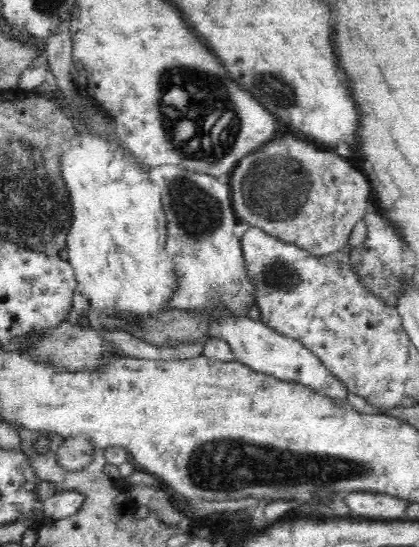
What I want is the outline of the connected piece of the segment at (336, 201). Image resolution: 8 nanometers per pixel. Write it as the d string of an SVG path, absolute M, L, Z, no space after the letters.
M285 134L285 136L281 136L281 138L273 137L258 151L249 154L249 156L245 156L237 165L235 172L232 172L233 178L230 179L229 183L232 190L232 205L235 216L237 217L237 222L245 222L245 224L249 224L251 227L257 227L263 230L269 237L275 237L283 242L298 246L319 258L346 249L351 232L353 232L359 220L366 216L365 207L367 206L369 191L373 187L373 178L371 174L363 173L363 171L353 168L353 162L343 160L343 158L349 158L349 156L341 156L341 154L337 154L335 150L331 150L331 152L321 152L313 142L299 140L299 138L291 136L291 134Z

